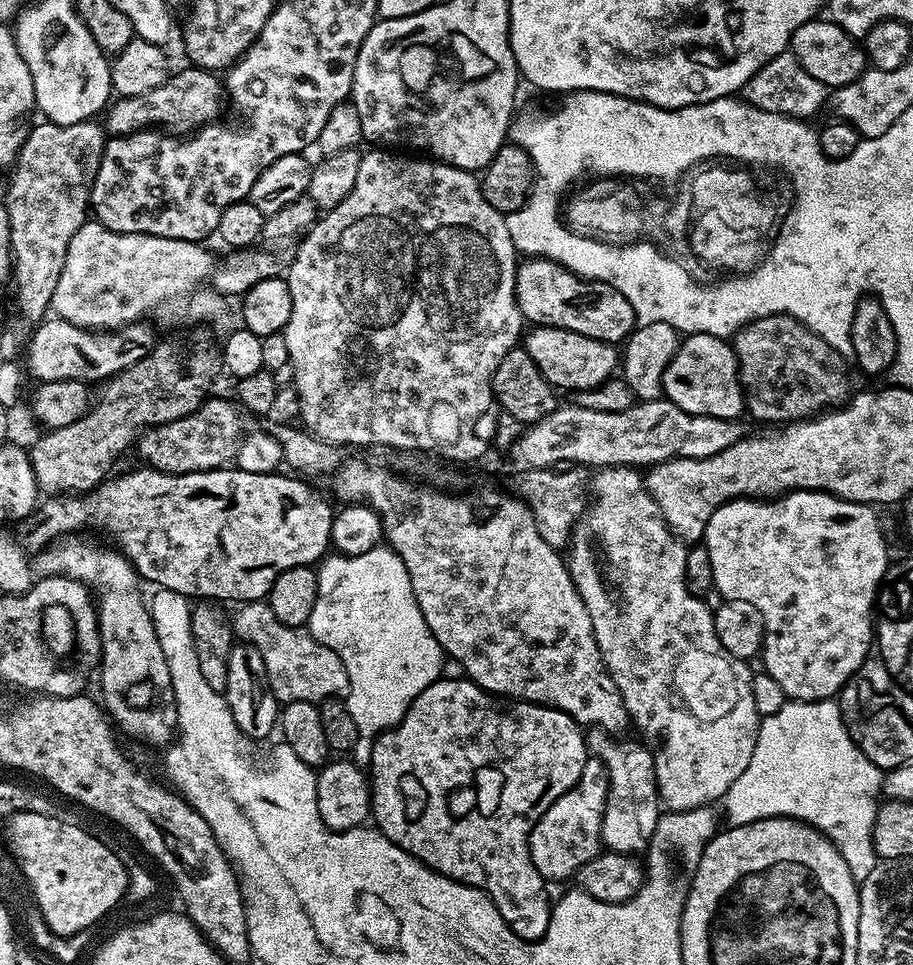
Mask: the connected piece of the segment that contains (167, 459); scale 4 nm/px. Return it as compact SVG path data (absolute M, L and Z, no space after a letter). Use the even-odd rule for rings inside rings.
M211 396L196 411L174 422L147 429L136 442L136 451L151 468L166 473L208 472L229 465L241 441L253 429L254 417L239 401Z

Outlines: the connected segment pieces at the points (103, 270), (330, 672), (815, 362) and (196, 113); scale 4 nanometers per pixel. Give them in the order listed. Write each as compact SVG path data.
M88 218L68 244L51 311L74 326L93 330L135 324L151 312L184 312L188 320L212 320L226 300L211 287L200 288L214 271L214 259L204 247L190 240L115 232Z
M264 600L244 602L237 608L240 609L236 613L233 611L230 616L235 639L257 648L265 664L269 690L277 701L289 704L347 697L348 675L346 666L342 666L342 658L314 639L307 627L283 625Z
M773 314L744 325L734 337L736 365L740 367L740 383L744 385L746 412L756 420L795 422L811 418L825 410L835 409L849 399L848 372L844 369L844 356L832 348L818 334L811 332L793 316Z
M187 67L181 72L173 71L162 86L146 94L117 99L106 112L107 131L112 136L129 136L131 132L143 132L153 126L163 126L172 134L191 134L205 124L219 121L220 111L226 105L226 88L221 77L219 80L216 77L219 75L207 68Z

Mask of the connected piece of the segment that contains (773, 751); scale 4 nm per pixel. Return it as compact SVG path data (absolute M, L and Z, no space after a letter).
M835 699L784 703L788 704L761 719L754 754L750 754L750 766L742 770L742 775L724 795L723 819L725 816L727 823L734 828L775 816L800 820L823 832L839 848L842 858L846 858L850 866L850 874L857 882L861 882L870 877L878 863L872 835L878 807L876 795L881 795L885 773L874 762L870 762L870 758L866 758L866 754L862 754L862 750L850 738Z

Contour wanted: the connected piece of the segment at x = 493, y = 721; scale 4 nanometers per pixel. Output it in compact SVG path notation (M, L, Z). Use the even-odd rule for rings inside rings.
M441 678L435 680L408 708L408 712L398 721L393 728L387 732L381 732L376 737L372 746L372 772L370 768L370 791L372 793L372 807L370 809L371 819L375 827L390 842L394 842L402 850L406 850L411 856L440 872L449 876L452 880L459 880L461 884L468 884L471 888L480 888L492 899L494 906L502 914L505 922L512 925L512 932L521 936L523 940L540 940L548 929L548 923L552 917L550 900L544 897L546 881L538 874L534 862L530 858L530 834L532 828L582 778L582 770L590 759L590 749L581 725L570 714L566 714L557 708L548 708L544 704L530 704L526 700L514 700L501 698L493 693L484 691L477 684L467 678L461 680L447 680Z

